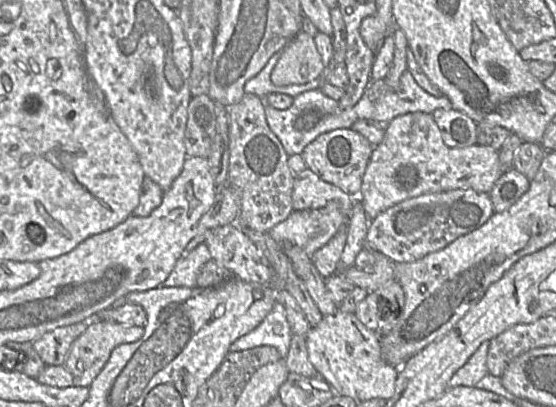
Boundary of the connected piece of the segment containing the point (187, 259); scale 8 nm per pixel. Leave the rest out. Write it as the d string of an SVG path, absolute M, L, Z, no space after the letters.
M206 243L199 244L192 251L183 254L162 286L197 287L197 276L201 268L211 259Z

